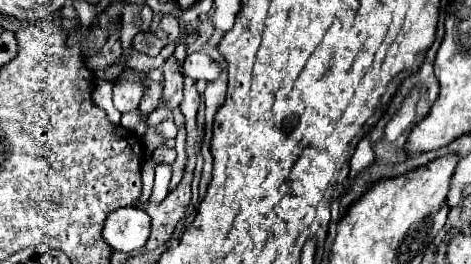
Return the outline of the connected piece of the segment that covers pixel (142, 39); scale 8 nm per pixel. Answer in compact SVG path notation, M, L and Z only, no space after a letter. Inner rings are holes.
M145 31L145 33L137 33L137 35L135 35L133 47L135 47L135 51L139 51L139 53L145 53L145 55L149 55L149 57L157 57L159 51L161 51L169 41L171 41L171 37L167 37L167 39L157 39L157 37L153 35L153 31Z

